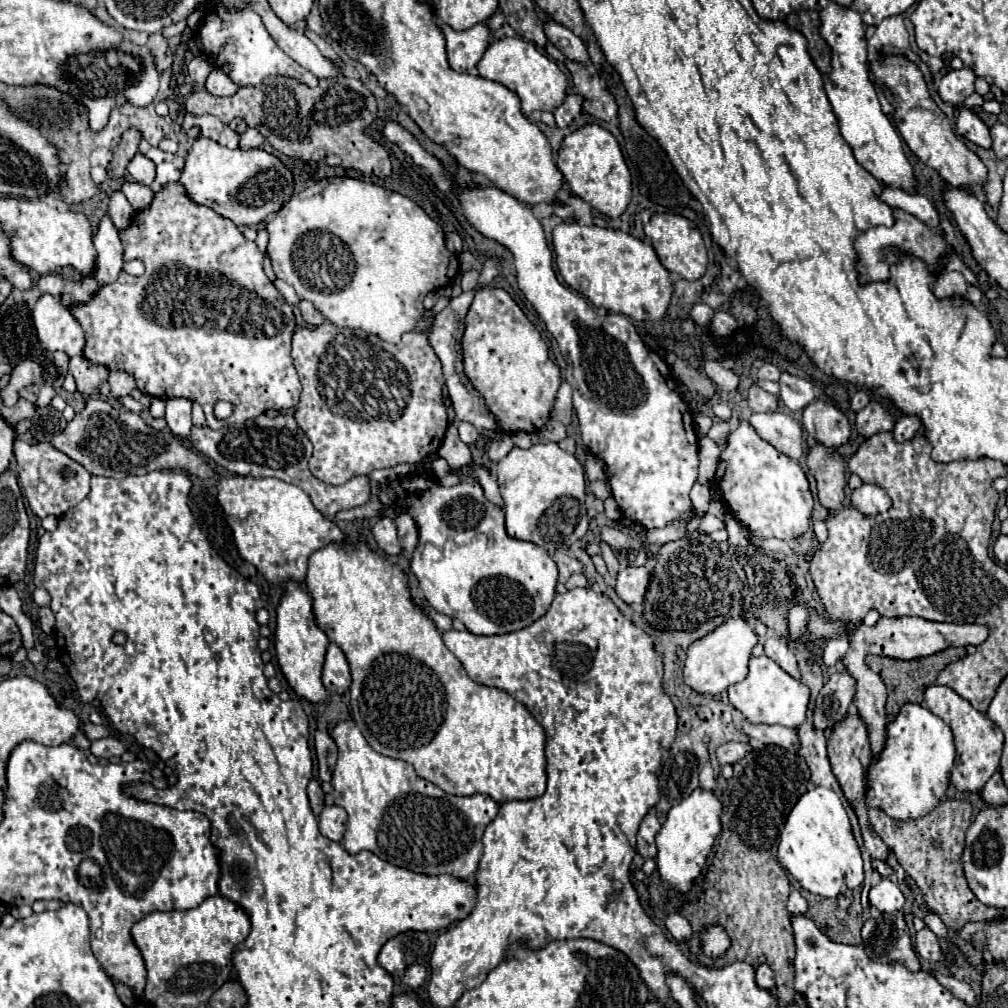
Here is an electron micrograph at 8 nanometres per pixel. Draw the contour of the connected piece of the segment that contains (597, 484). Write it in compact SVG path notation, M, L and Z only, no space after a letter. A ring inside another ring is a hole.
M595 480L595 482L591 482L591 484L589 484L589 490L591 490L593 496L599 498L599 500L605 500L607 496L611 496L611 488L609 488L609 484L607 484L605 480Z

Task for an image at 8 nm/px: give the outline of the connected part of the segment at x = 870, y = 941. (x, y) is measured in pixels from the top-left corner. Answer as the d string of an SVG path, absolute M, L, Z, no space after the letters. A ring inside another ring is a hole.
M881 914L879 918L869 918L861 928L861 936L863 948L873 962L899 962L911 972L921 970L903 914Z

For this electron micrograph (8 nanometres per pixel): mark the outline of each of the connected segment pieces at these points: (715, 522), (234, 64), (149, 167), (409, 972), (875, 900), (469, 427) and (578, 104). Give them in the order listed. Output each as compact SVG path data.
M705 516L705 518L701 520L701 524L697 526L697 532L699 532L699 534L711 534L711 532L721 530L721 528L723 528L723 522L719 520L719 518L715 518L715 516Z
M217 4L215 10L209 16L205 16L203 26L199 28L199 36L203 42L205 54L215 58L213 60L215 66L221 66L225 62L231 64L229 78L235 80L239 86L261 84L263 78L267 78L267 76L293 76L307 86L317 84L317 78L309 70L301 68L283 50L279 50L275 40L271 40L269 32L263 28L263 22L259 20L259 16L255 16L255 12L251 12L251 8L231 14L221 4Z
M137 152L137 154L133 156L133 160L129 162L129 166L127 166L127 172L133 176L135 182L151 184L153 178L155 178L155 162L149 160L145 154Z
M413 964L411 968L405 970L403 982L405 982L405 986L409 986L409 988L417 988L417 986L421 986L421 984L425 982L425 978L427 978L427 968L421 966L421 964Z
M883 878L869 890L869 904L875 906L879 912L897 912L903 908L903 894L895 882Z
M461 422L461 424L459 424L459 438L461 438L465 444L473 444L477 436L479 436L479 432L475 430L473 424L467 424L467 422Z
M569 94L565 102L555 110L555 122L559 128L567 128L583 112L583 96Z

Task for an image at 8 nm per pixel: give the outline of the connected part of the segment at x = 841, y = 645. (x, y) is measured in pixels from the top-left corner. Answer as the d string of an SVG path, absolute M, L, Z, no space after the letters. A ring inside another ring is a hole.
M829 640L829 642L821 648L821 664L823 664L825 668L835 666L835 664L841 660L841 656L843 656L845 650L847 650L847 640Z

